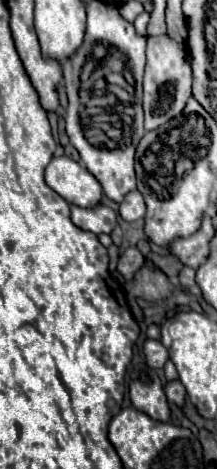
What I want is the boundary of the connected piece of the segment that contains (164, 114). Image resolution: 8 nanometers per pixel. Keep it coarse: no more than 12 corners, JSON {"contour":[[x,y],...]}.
{"contour":[[168,35],[148,39],[144,127],[182,113],[192,69],[186,47]]}

